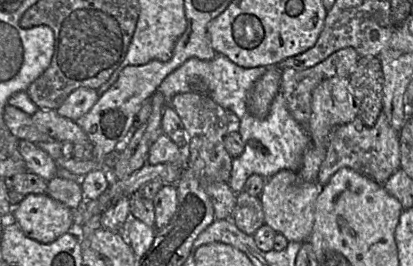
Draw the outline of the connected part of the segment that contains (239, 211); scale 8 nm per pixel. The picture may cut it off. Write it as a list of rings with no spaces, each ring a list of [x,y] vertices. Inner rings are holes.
[[[242,191],[236,194],[231,220],[242,232],[253,235],[264,222],[264,211],[259,196]]]

